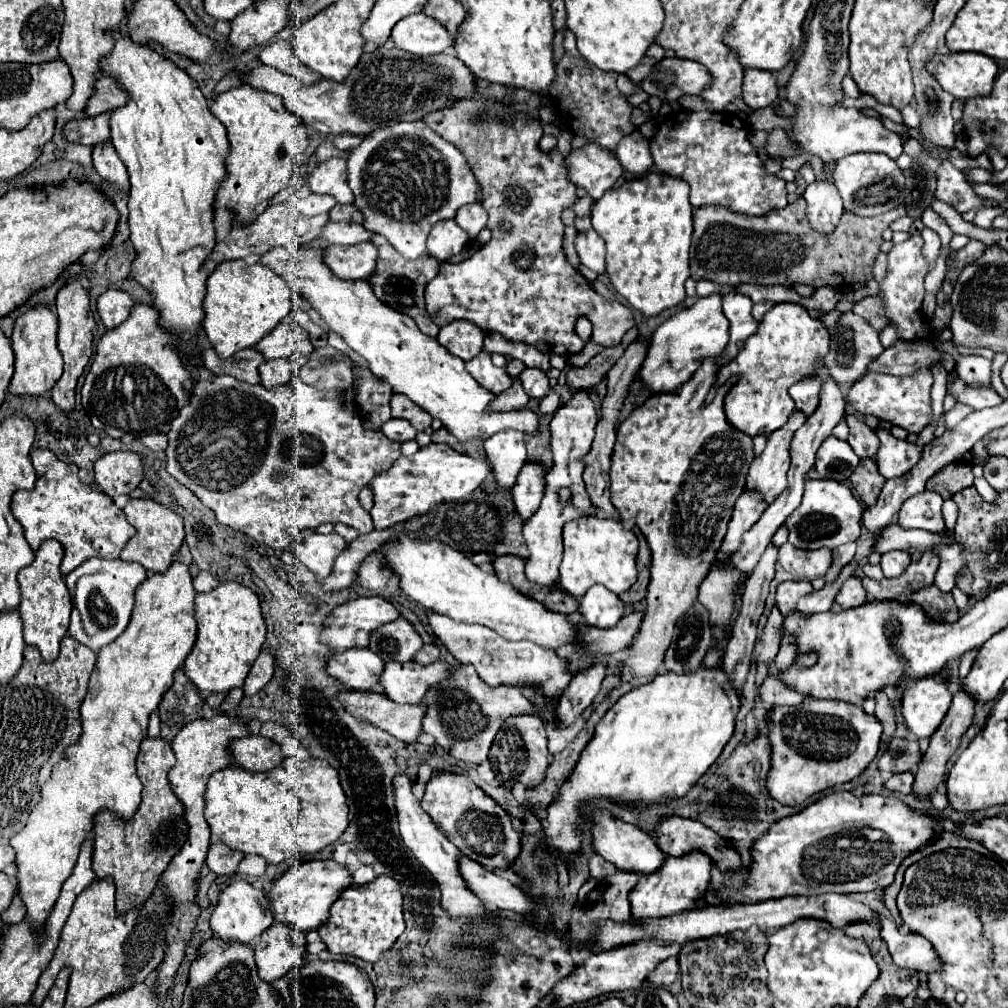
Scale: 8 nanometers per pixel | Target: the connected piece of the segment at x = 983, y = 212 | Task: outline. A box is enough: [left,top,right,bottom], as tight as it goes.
[972,207,1004,229]

